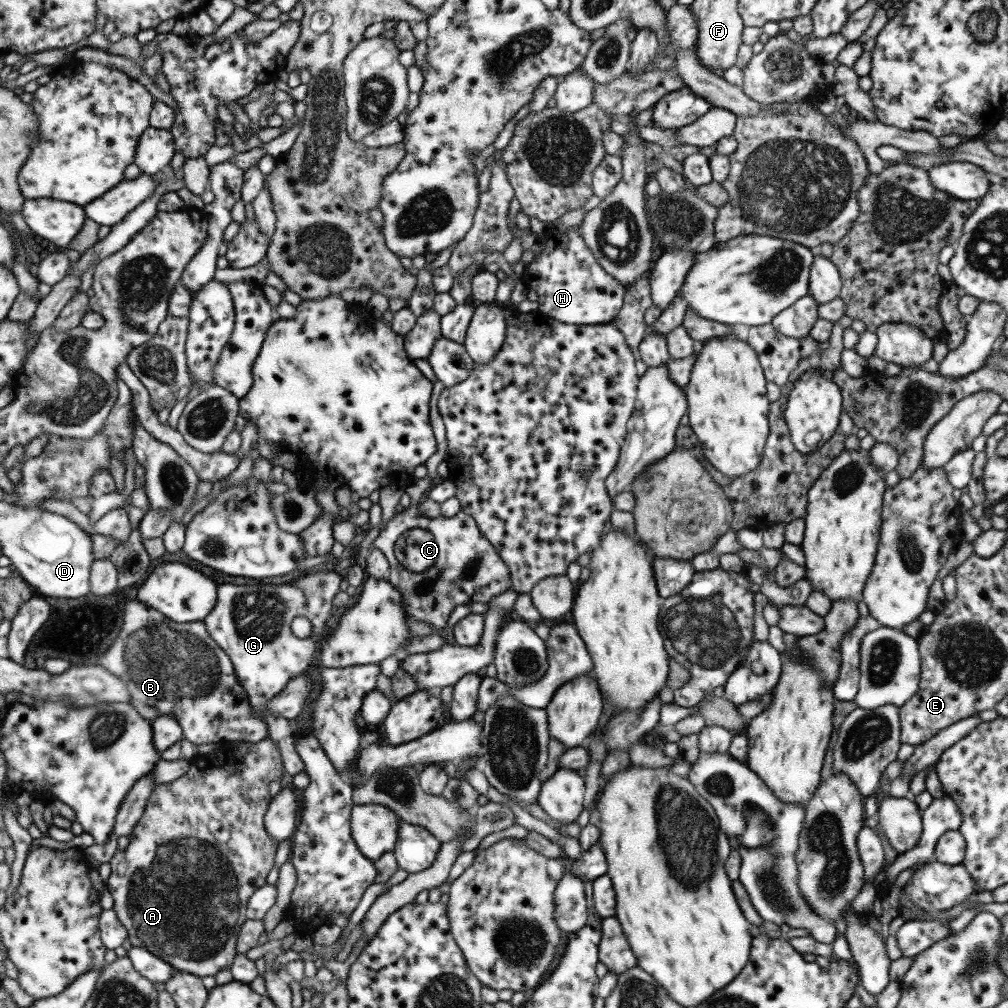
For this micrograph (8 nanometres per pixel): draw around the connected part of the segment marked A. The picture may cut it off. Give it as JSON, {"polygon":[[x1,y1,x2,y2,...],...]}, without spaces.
{"polygon":[[265,738,257,743,243,742,237,747,219,742,217,748,207,754,198,754,189,760,189,770,179,778,166,783,159,783,155,788,151,788,149,798,139,820,136,822,131,832,128,834,128,844,121,851,116,851,108,862,110,874,105,883,105,888,110,892,115,911,115,916,125,927,126,938,132,946,140,946,144,950,151,952,163,962,170,964,177,971,187,972,197,977,214,976,219,970,228,969,236,956,236,936,240,926,245,922,245,909,247,899,254,890,257,890,265,883,265,876,273,866,275,858,275,848,277,839,273,839,263,825,263,816,267,810,267,805,271,797,267,792,268,784,272,780,283,782,286,779,281,756,275,744]]}

